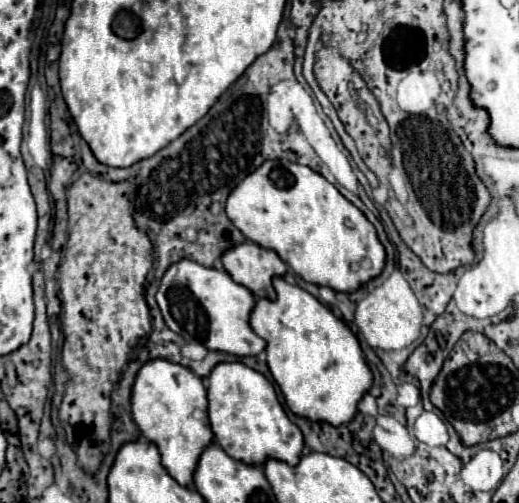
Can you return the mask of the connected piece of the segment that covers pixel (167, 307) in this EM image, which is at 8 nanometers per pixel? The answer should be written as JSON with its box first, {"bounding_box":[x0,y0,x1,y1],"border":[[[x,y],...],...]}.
{"bounding_box":[156,258,266,356],"border":[[[182,258],[162,276],[156,302],[166,326],[186,342],[198,342],[208,350],[220,350],[234,356],[256,356],[266,346],[248,324],[250,310],[254,308],[252,292],[236,284],[228,272]]]}

